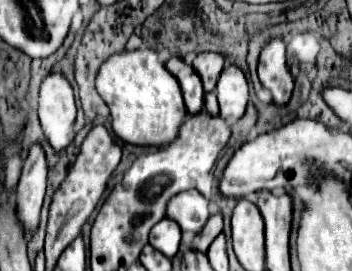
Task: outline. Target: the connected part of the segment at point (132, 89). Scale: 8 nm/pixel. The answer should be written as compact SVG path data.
M150 48L124 50L124 52L118 52L116 56L110 56L100 66L100 72L96 76L96 92L110 108L114 134L118 138L122 138L124 142L130 142L136 146L162 146L162 144L172 142L178 134L178 126L180 126L182 118L186 116L186 106L184 106L184 100L180 94L178 80L164 68L164 64L160 64L156 52Z

